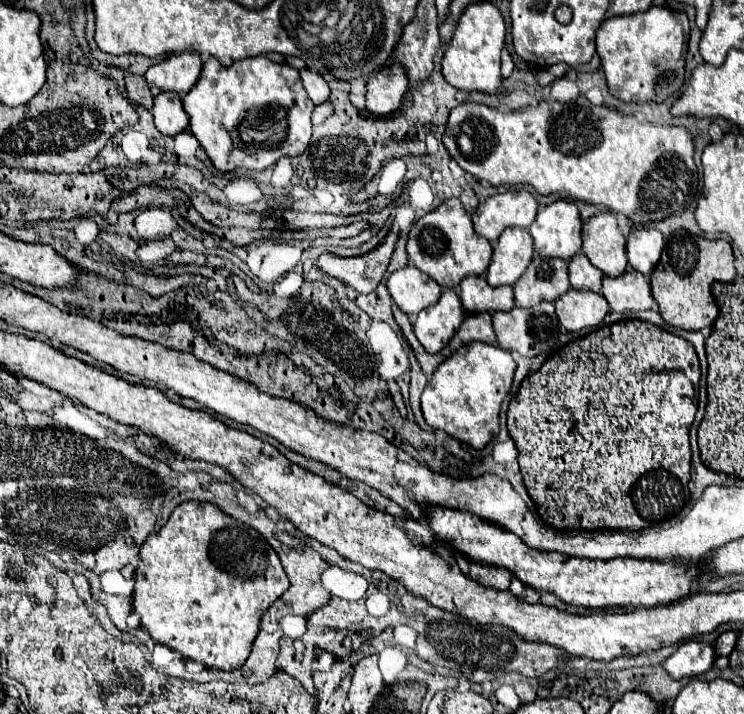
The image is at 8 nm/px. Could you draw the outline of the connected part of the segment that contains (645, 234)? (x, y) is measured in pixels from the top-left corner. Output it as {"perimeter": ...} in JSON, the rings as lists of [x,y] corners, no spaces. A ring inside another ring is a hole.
{"perimeter":[[[633,228],[627,238],[627,258],[631,268],[639,270],[649,278],[651,270],[655,270],[661,252],[663,252],[663,236],[655,228]]]}

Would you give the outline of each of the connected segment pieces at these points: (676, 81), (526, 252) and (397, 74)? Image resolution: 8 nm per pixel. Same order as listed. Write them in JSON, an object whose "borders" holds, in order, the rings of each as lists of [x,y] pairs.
{"borders":[[[[651,6],[647,12],[607,18],[597,30],[597,54],[607,76],[609,94],[631,102],[663,102],[679,94],[685,84],[685,56],[689,44],[687,16],[669,6]]],[[[505,228],[493,248],[493,258],[485,278],[491,286],[513,286],[523,270],[531,264],[531,258],[531,234],[523,228]]],[[[397,64],[377,70],[367,82],[367,110],[377,116],[387,116],[399,108],[409,90],[405,70]]]]}

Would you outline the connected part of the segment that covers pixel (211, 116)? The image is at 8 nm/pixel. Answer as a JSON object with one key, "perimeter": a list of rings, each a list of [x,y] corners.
{"perimeter":[[[255,56],[229,68],[221,66],[217,58],[209,58],[197,84],[183,98],[183,108],[189,116],[189,130],[217,170],[233,172],[243,168],[261,172],[279,158],[305,152],[311,140],[311,112],[315,106],[295,68]]]}

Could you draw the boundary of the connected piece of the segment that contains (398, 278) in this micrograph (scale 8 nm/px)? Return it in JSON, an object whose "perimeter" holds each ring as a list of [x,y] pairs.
{"perimeter":[[[411,264],[393,272],[387,280],[387,288],[405,314],[419,314],[433,306],[441,296],[441,286]]]}

